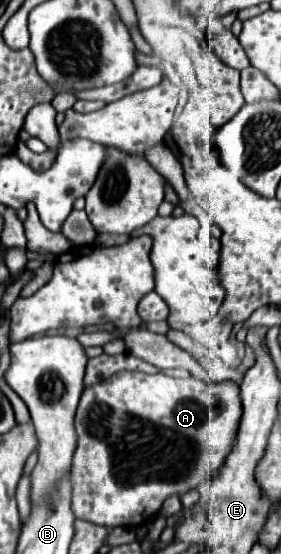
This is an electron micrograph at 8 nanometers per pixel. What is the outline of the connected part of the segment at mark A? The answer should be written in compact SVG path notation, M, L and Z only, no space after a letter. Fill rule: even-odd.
M119 372L113 374L111 378L99 382L99 386L91 386L83 392L77 414L75 414L75 428L77 428L77 450L73 456L73 512L77 518L93 522L93 524L101 524L101 526L139 526L139 524L147 524L155 512L159 512L161 504L165 498L169 496L181 496L193 488L197 488L201 482L213 478L219 468L221 462L227 458L227 454L231 452L231 448L235 446L235 438L239 432L239 418L243 416L243 404L239 400L239 384L233 380L225 380L225 382L203 382L197 378L173 378L167 376L163 372L157 374L145 374L145 372Z

